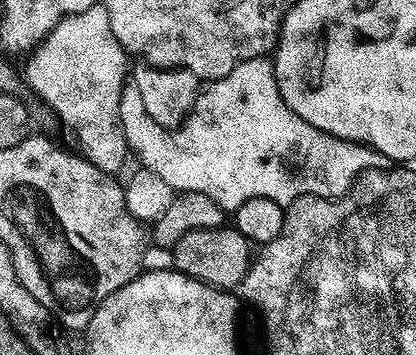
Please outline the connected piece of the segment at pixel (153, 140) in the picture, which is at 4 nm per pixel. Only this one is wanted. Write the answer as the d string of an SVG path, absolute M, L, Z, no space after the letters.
M269 56L257 57L256 59L248 59L244 63L240 63L236 67L232 67L232 71L228 71L228 75L224 75L215 81L207 81L198 90L198 98L194 100L194 107L190 110L190 114L185 121L178 126L177 129L162 129L160 123L156 123L152 119L152 115L148 115L148 111L144 111L144 102L140 100L140 91L136 88L133 79L127 80L122 87L120 95L120 123L127 141L129 152L135 157L138 156L137 164L141 168L148 171L156 171L160 178L171 185L178 193L199 193L200 195L208 195L208 199L212 199L223 211L233 211L240 207L240 203L244 203L248 199L276 199L276 203L282 206L288 206L298 197L304 195L316 195L317 197L342 197L347 191L354 186L359 175L366 169L388 169L391 168L392 162L384 156L380 151L370 148L368 145L361 145L358 141L345 141L331 133L320 131L316 127L312 127L312 123L304 123L304 119L300 119L300 115L296 115L296 111L292 111L292 107L288 107L288 103L284 103L284 99L278 90L276 83L276 75L274 74L274 62Z

